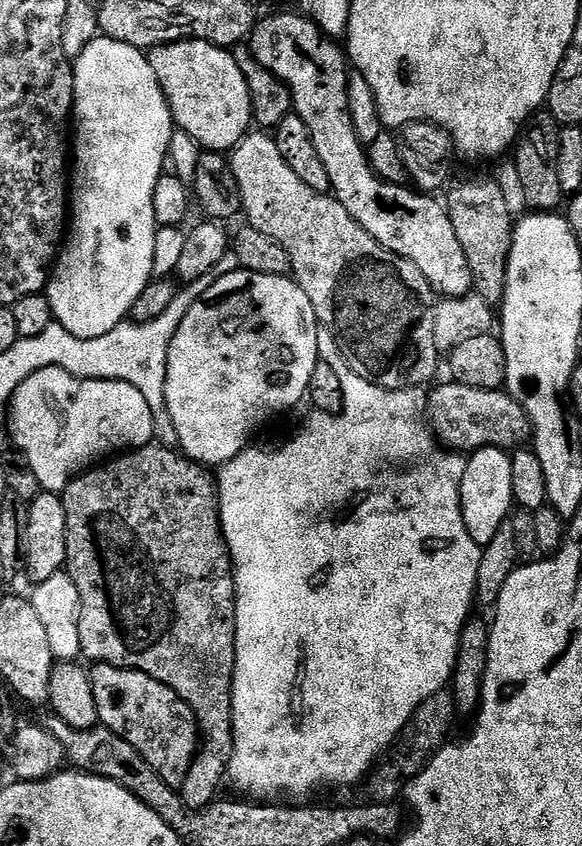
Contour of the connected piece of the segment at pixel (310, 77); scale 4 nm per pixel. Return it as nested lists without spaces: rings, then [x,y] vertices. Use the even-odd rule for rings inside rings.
[[[280,12],[277,16],[257,19],[252,29],[250,45],[251,59],[261,64],[272,76],[277,76],[292,91],[294,110],[306,122],[306,130],[314,138],[314,146],[318,150],[318,158],[322,158],[326,166],[326,174],[330,174],[330,189],[336,200],[366,234],[370,234],[386,250],[398,254],[404,260],[414,262],[418,270],[426,278],[433,293],[441,297],[466,296],[473,291],[470,266],[466,262],[466,254],[462,254],[462,246],[458,243],[458,234],[454,234],[454,222],[450,222],[447,207],[440,204],[431,195],[402,184],[391,184],[377,176],[368,160],[365,145],[358,142],[358,134],[354,134],[354,122],[350,122],[348,109],[348,74],[350,60],[345,49],[340,48],[335,39],[325,36],[307,15],[295,16],[292,12]]]

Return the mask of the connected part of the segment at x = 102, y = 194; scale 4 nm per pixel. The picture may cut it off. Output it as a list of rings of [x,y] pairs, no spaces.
[[[103,34],[97,35],[96,39],[90,42],[90,46],[86,46],[86,50],[82,50],[82,54],[75,57],[72,77],[74,78],[74,163],[70,168],[70,225],[65,242],[49,273],[48,286],[44,294],[50,302],[53,319],[75,337],[89,340],[101,337],[102,334],[109,333],[123,323],[131,313],[135,299],[153,279],[154,238],[158,227],[154,218],[154,186],[166,168],[174,121],[172,112],[168,109],[168,100],[164,97],[164,91],[160,89],[160,83],[152,69],[151,59],[141,49],[130,46],[126,42],[111,40]]]

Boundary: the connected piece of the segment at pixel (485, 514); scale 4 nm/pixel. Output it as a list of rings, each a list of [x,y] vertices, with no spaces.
[[[479,448],[467,457],[466,474],[462,474],[460,497],[462,518],[470,538],[480,545],[488,544],[498,534],[500,527],[513,515],[514,501],[510,486],[512,457],[503,448]]]

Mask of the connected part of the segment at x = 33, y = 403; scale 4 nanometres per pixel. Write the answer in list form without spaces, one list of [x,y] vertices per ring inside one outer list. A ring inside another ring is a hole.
[[[43,368],[30,374],[30,378],[26,378],[12,396],[11,408],[10,440],[15,451],[21,452],[26,462],[30,462],[30,470],[34,470],[41,489],[57,494],[63,493],[64,487],[80,473],[99,465],[105,458],[145,448],[147,444],[153,443],[155,436],[152,435],[158,424],[158,417],[150,414],[146,398],[142,398],[142,393],[134,390],[130,382],[99,378],[83,380],[81,376],[75,376],[61,368]]]

